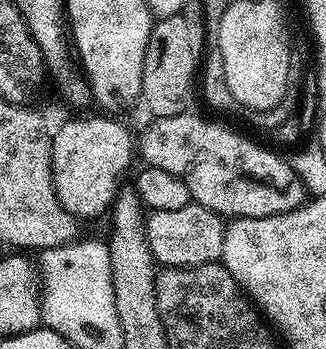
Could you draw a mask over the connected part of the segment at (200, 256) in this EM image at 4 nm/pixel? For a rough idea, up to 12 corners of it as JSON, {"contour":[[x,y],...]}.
{"contour":[[202,204],[149,212],[158,265],[220,261],[226,221]]}

